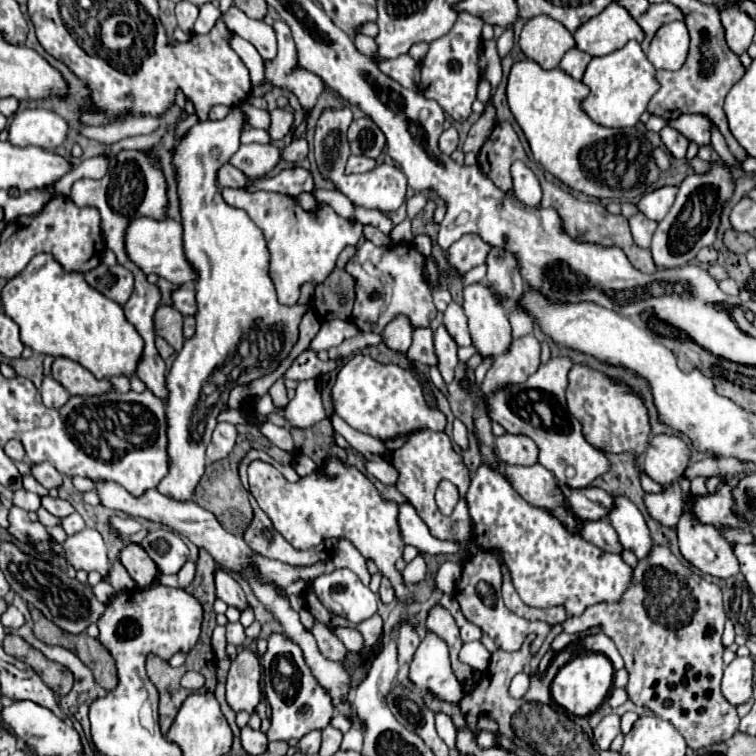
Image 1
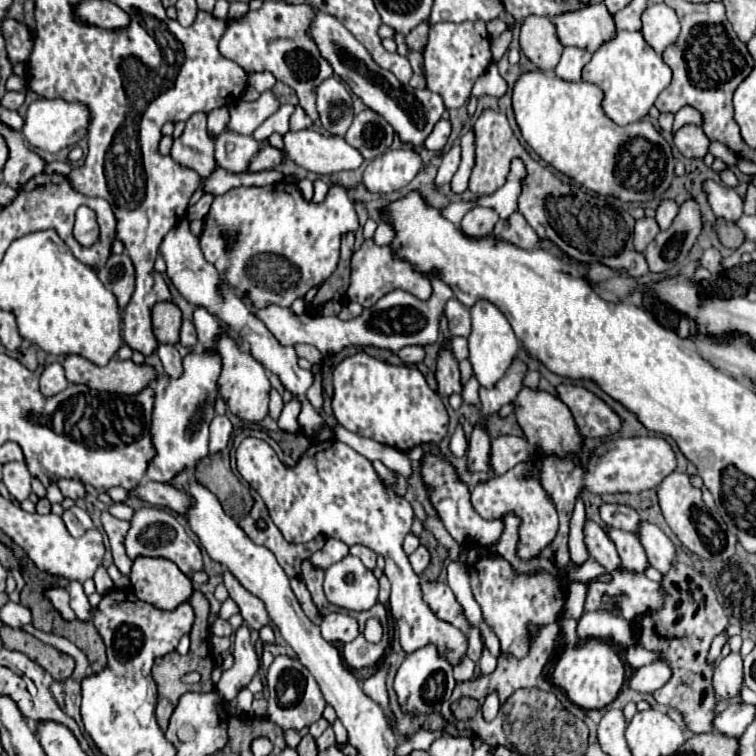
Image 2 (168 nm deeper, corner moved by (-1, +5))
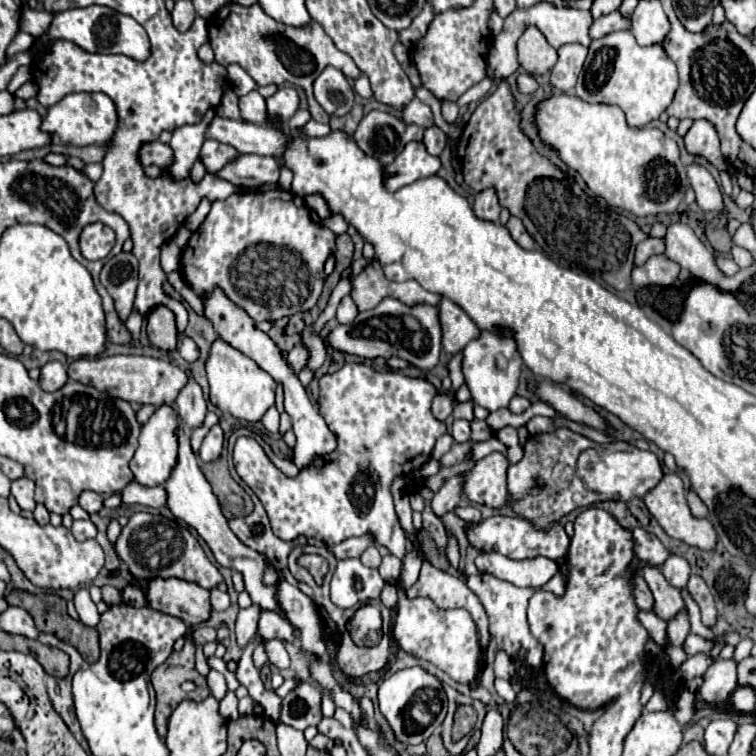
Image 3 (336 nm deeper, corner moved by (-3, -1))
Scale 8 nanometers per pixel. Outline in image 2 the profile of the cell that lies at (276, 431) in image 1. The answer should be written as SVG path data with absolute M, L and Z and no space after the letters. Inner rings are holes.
M204 308L194 310L194 326L198 332L198 342L204 350L212 350L222 358L222 374L218 378L218 392L222 400L226 402L228 410L248 422L260 422L268 416L268 394L270 394L270 382L266 376L266 370L260 362L256 362L248 352L244 352L238 342L228 334L228 330L210 316Z

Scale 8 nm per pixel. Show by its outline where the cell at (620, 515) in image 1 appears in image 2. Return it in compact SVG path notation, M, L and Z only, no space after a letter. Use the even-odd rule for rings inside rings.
M650 522L640 524L638 538L648 552L650 564L666 574L666 570L670 570L670 566L676 562L676 546L670 542L670 538Z

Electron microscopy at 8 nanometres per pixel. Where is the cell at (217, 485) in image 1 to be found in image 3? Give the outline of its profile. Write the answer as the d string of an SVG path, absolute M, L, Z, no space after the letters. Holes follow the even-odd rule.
M224 456L214 462L206 462L206 464L200 462L200 470L206 476L206 480L210 482L214 494L218 496L220 506L222 506L222 514L228 520L242 518L252 512L252 508L254 508L252 498L244 492L244 488L240 488L238 482L232 480Z

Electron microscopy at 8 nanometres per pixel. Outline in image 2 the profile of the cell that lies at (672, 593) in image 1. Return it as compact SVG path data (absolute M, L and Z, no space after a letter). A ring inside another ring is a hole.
M676 562L662 582L668 590L668 598L662 610L650 610L636 620L636 634L644 648L664 652L664 660L672 666L672 678L656 690L652 696L660 704L668 704L682 712L692 734L710 732L712 718L716 716L716 696L712 690L714 666L706 664L706 654L712 640L722 634L728 626L728 618L716 600L710 582L698 574L694 568Z

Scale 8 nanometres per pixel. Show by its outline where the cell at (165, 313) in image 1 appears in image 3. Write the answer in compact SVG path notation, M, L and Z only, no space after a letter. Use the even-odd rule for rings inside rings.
M156 306L148 314L148 338L152 346L172 352L178 344L178 328L172 310L164 306Z

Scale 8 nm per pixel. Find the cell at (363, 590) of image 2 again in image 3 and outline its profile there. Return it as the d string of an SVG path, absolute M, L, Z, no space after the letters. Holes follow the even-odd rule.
M358 558L340 560L330 582L330 598L338 608L352 608L358 602L372 602L380 598L384 580L378 570L366 568Z

